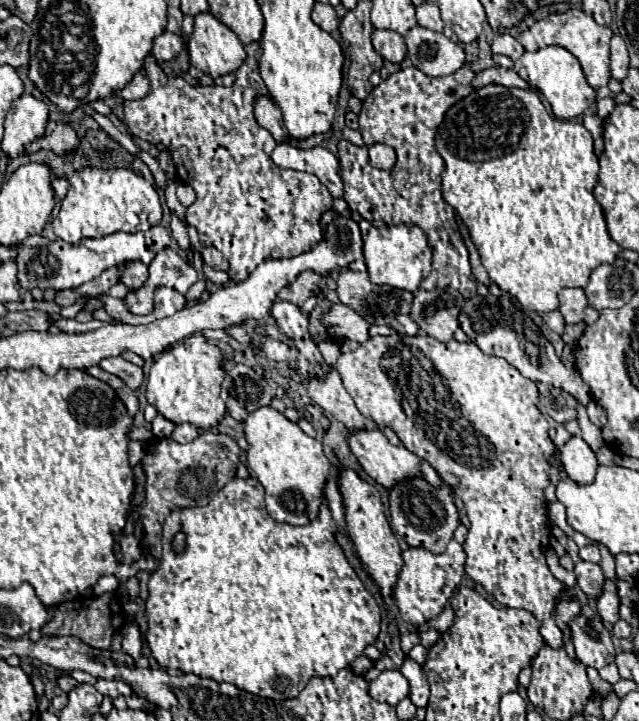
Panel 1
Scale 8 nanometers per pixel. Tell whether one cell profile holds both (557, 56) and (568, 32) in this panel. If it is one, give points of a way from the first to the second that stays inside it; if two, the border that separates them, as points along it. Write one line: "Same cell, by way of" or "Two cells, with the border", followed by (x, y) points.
Two cells, with the border (530, 52), (542, 50), (546, 46), (562, 46), (562, 48), (566, 48), (568, 52), (571, 52), (578, 58), (578, 62), (582, 65), (582, 70)

